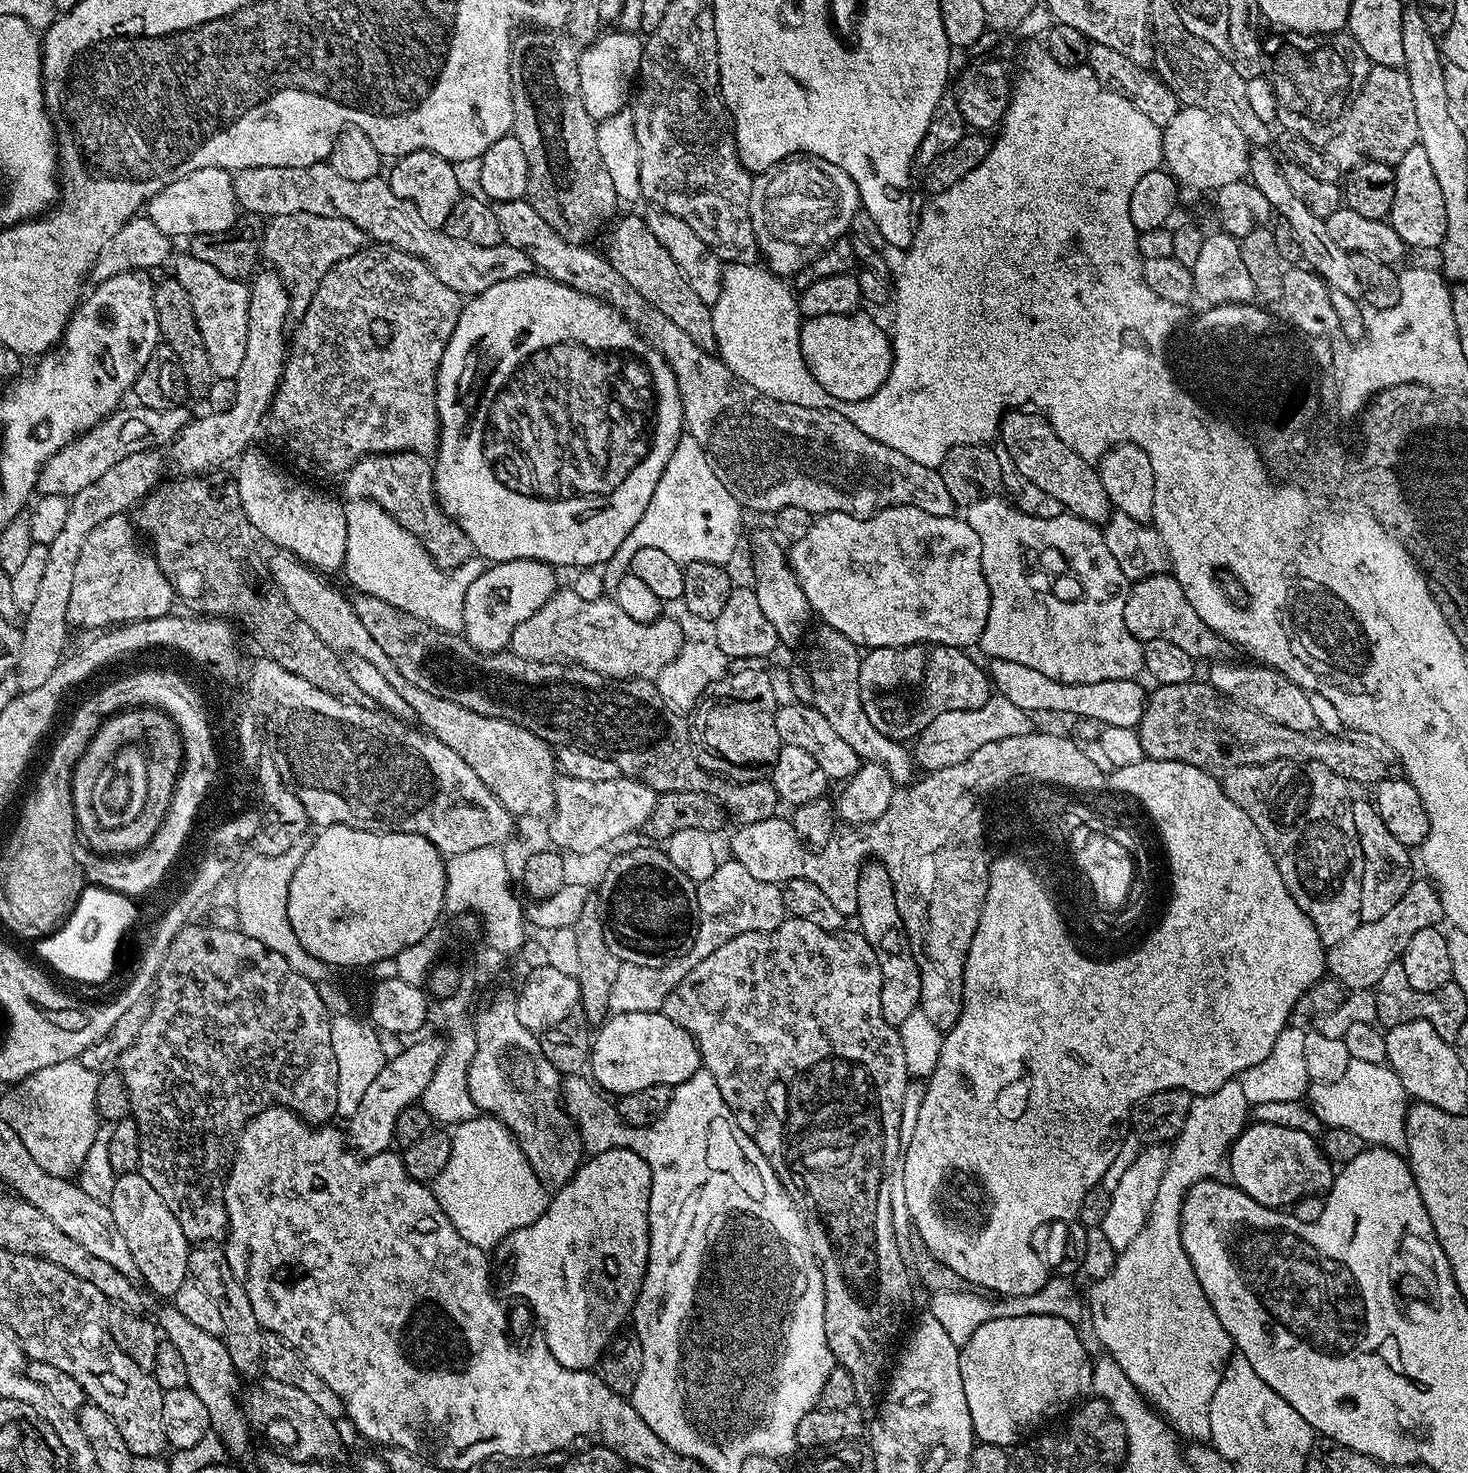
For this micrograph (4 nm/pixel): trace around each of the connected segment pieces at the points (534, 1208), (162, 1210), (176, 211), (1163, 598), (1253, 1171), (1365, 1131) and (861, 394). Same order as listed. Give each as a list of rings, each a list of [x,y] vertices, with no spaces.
[[[484,1114],[477,1115],[475,1119],[455,1125],[451,1137],[450,1162],[446,1162],[446,1170],[442,1170],[442,1174],[431,1181],[430,1191],[436,1195],[440,1209],[446,1218],[450,1218],[466,1243],[491,1250],[503,1236],[504,1239],[511,1237],[513,1232],[530,1226],[543,1214],[550,1203],[549,1193],[499,1120]]]
[[[139,1171],[125,1172],[117,1175],[110,1201],[112,1217],[130,1248],[134,1258],[136,1271],[140,1278],[150,1286],[151,1290],[160,1296],[175,1297],[178,1290],[189,1277],[188,1253],[190,1241],[182,1230],[178,1218],[170,1214],[166,1202],[140,1176]]]
[[[203,168],[166,190],[162,190],[146,205],[146,215],[158,226],[158,230],[169,234],[176,232],[225,232],[237,223],[236,188],[232,185],[233,173],[227,168]]]
[[[1164,572],[1153,573],[1135,581],[1127,593],[1123,618],[1130,634],[1141,643],[1156,640],[1171,642],[1174,646],[1181,647],[1196,662],[1224,660],[1234,651],[1231,641],[1218,635],[1198,617],[1197,611],[1191,606],[1175,576]]]
[[[1253,1123],[1247,1127],[1230,1148],[1227,1167],[1232,1167],[1231,1183],[1240,1189],[1249,1201],[1274,1206],[1280,1210],[1304,1196],[1327,1193],[1334,1179],[1334,1165],[1324,1155],[1317,1137],[1304,1133],[1300,1136],[1300,1176],[1292,1176],[1288,1184],[1288,1131],[1286,1126]]]
[[[1351,1059],[1342,1078],[1328,1083],[1313,1083],[1310,1088],[1311,1096],[1310,1109],[1324,1126],[1350,1130],[1350,1134],[1358,1134],[1358,1138],[1372,1146],[1383,1146],[1393,1150],[1405,1147],[1404,1117],[1408,1115],[1409,1105],[1404,1104],[1406,1093],[1398,1074],[1387,1063],[1374,1065],[1371,1062]]]
[[[831,312],[828,316],[813,316],[805,319],[800,326],[800,344],[802,358],[805,360],[805,366],[808,368],[810,374],[817,380],[818,385],[832,397],[833,401],[843,402],[844,404],[857,404],[860,400],[868,400],[877,392],[880,387],[888,380],[888,375],[891,374],[894,351],[892,349],[892,342],[889,333],[883,332],[874,321],[868,316],[852,316],[853,314],[845,314],[842,312]]]

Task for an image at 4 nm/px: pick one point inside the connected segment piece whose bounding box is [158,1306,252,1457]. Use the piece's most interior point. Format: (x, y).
(211, 1374)

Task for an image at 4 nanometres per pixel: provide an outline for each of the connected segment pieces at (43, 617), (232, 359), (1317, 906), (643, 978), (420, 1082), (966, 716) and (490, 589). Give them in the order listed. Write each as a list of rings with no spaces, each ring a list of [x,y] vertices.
[[[106,470],[97,481],[90,483],[85,489],[71,497],[68,505],[66,526],[58,533],[58,538],[48,549],[46,572],[38,581],[39,588],[28,609],[28,625],[23,625],[24,650],[19,665],[14,673],[14,681],[21,693],[38,690],[60,664],[64,652],[64,632],[68,619],[68,599],[76,559],[80,553],[82,542],[94,526],[106,522],[112,516],[112,472]]]
[[[190,254],[177,255],[174,277],[185,287],[197,319],[198,330],[205,342],[210,366],[220,380],[231,381],[242,370],[242,358],[246,358],[246,334],[248,333],[249,285],[242,280],[226,278],[200,258]]]
[[[1286,760],[1274,764],[1242,766],[1241,768],[1235,768],[1232,772],[1223,773],[1222,787],[1224,793],[1230,798],[1230,802],[1237,804],[1252,819],[1254,826],[1258,826],[1258,830],[1268,847],[1268,853],[1274,858],[1274,862],[1282,874],[1282,882],[1286,882],[1286,890],[1294,898],[1294,902],[1298,902],[1302,914],[1306,914],[1306,918],[1310,918],[1310,922],[1314,926],[1314,930],[1318,934],[1320,941],[1326,946],[1331,946],[1342,942],[1342,938],[1350,938],[1350,934],[1354,934],[1354,930],[1361,924],[1360,911],[1362,910],[1362,870],[1364,869],[1364,855],[1360,849],[1360,835],[1356,832],[1358,817],[1352,813],[1352,804],[1348,801],[1348,788],[1344,785],[1343,778],[1338,773],[1331,772],[1327,768],[1328,766],[1324,762],[1297,762],[1294,760]]]
[[[728,858],[725,864],[724,861],[717,863],[713,876],[696,884],[696,927],[686,951],[673,955],[672,961],[661,968],[647,968],[644,962],[621,963],[618,978],[614,978],[614,990],[610,990],[611,1011],[661,1011],[664,999],[672,993],[674,986],[678,986],[678,982],[682,982],[682,978],[686,978],[686,974],[690,974],[702,958],[710,958],[718,946],[726,946],[726,942],[730,942],[730,938],[738,938],[738,934],[772,932],[785,919],[784,894],[777,885],[754,878],[754,874],[750,874],[746,866],[734,858]]]
[[[436,1040],[416,1042],[404,1049],[391,1064],[386,1064],[376,1080],[364,1093],[361,1106],[358,1110],[357,1121],[364,1126],[383,1128],[388,1134],[395,1131],[398,1114],[411,1104],[417,1103],[422,1097],[436,1073],[439,1061],[444,1051],[442,1045]]]
[[[993,695],[987,702],[988,708],[982,706],[984,712],[978,710],[954,710],[946,714],[938,714],[926,730],[922,730],[914,740],[915,767],[925,773],[937,772],[946,766],[958,766],[958,762],[966,762],[976,750],[982,750],[982,746],[994,741],[994,735],[1004,738],[1021,736],[1033,731],[1029,713],[1023,712],[1014,702],[1010,702],[1005,696]]]
[[[505,560],[485,567],[485,570],[468,588],[464,599],[463,635],[472,647],[480,652],[502,652],[509,647],[511,635],[520,622],[526,621],[543,607],[558,591],[556,585],[557,569],[543,560]]]

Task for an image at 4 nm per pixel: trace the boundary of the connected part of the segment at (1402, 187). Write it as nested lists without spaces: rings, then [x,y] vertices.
[[[1417,142],[1413,148],[1406,150],[1394,167],[1396,181],[1390,225],[1409,249],[1439,249],[1446,234],[1446,202],[1442,198],[1442,186],[1438,186],[1438,178],[1434,178],[1434,169],[1430,167],[1426,150]]]

